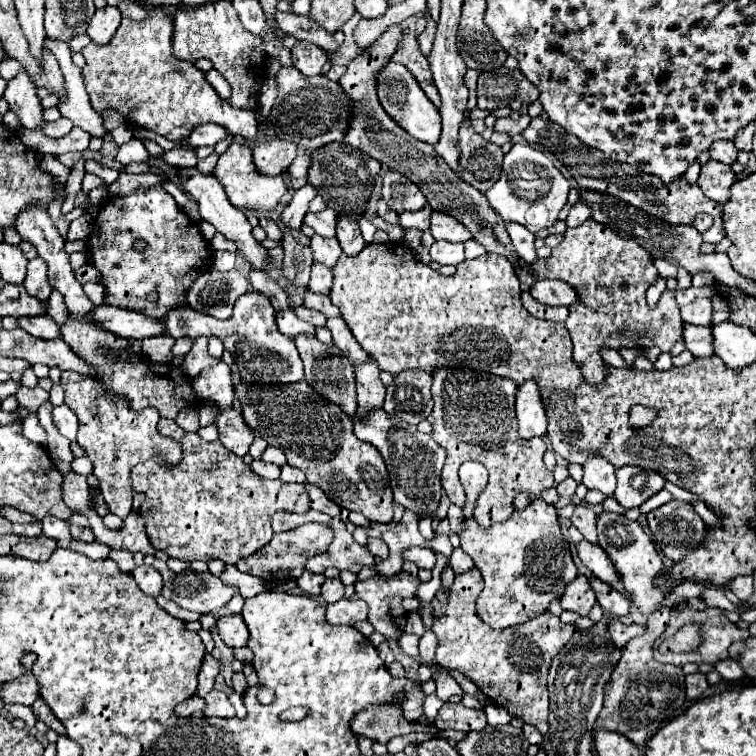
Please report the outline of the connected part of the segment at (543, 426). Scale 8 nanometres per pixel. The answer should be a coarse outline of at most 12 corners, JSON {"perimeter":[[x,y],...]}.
{"perimeter":[[537,381],[519,385],[515,413],[519,435],[541,437],[547,415]]}

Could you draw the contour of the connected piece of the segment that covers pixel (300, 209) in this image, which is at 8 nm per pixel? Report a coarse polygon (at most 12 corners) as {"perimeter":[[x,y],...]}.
{"perimeter":[[311,183],[297,189],[281,213],[283,225],[299,229],[317,191]]}

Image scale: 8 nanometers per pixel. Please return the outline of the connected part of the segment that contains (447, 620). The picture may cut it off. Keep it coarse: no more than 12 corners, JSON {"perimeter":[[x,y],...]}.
{"perimeter":[[477,569],[433,599],[437,663],[549,729],[547,673],[575,633],[549,611],[491,629]]}

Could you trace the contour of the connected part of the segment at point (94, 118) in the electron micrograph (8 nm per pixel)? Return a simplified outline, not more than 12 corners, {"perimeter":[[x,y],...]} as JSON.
{"perimeter":[[47,39],[67,85],[61,115],[91,137],[107,129],[93,111],[83,87],[81,69],[71,61],[69,43]]}

